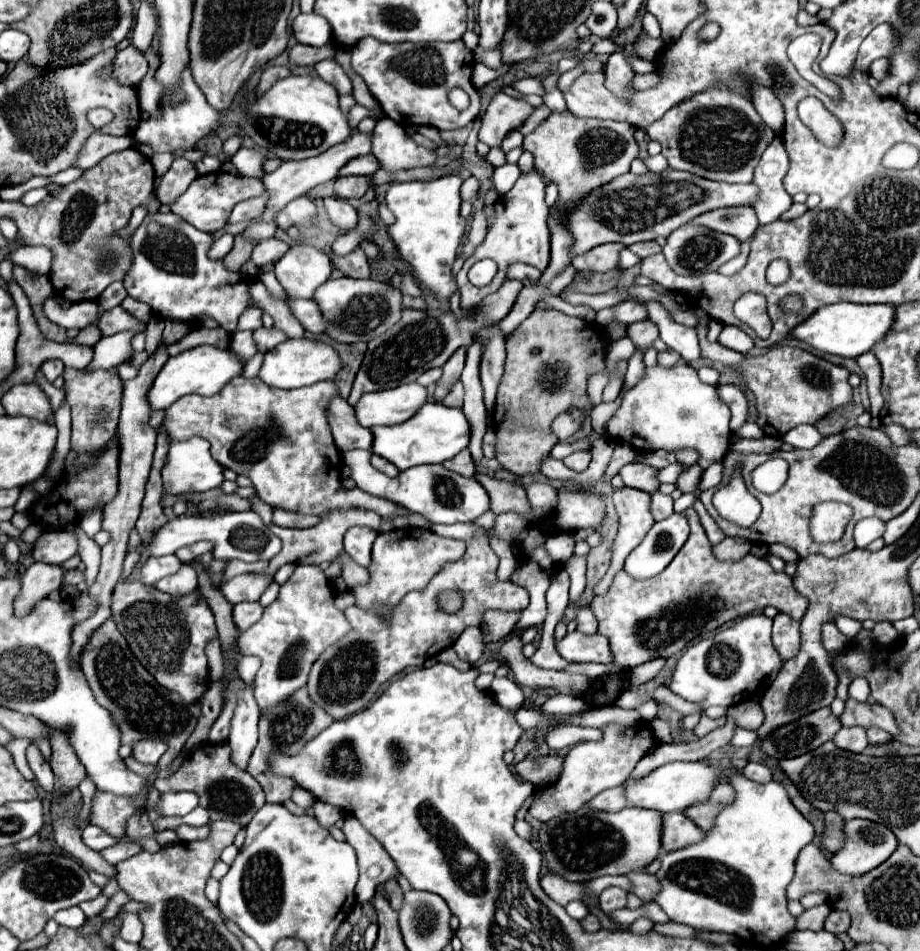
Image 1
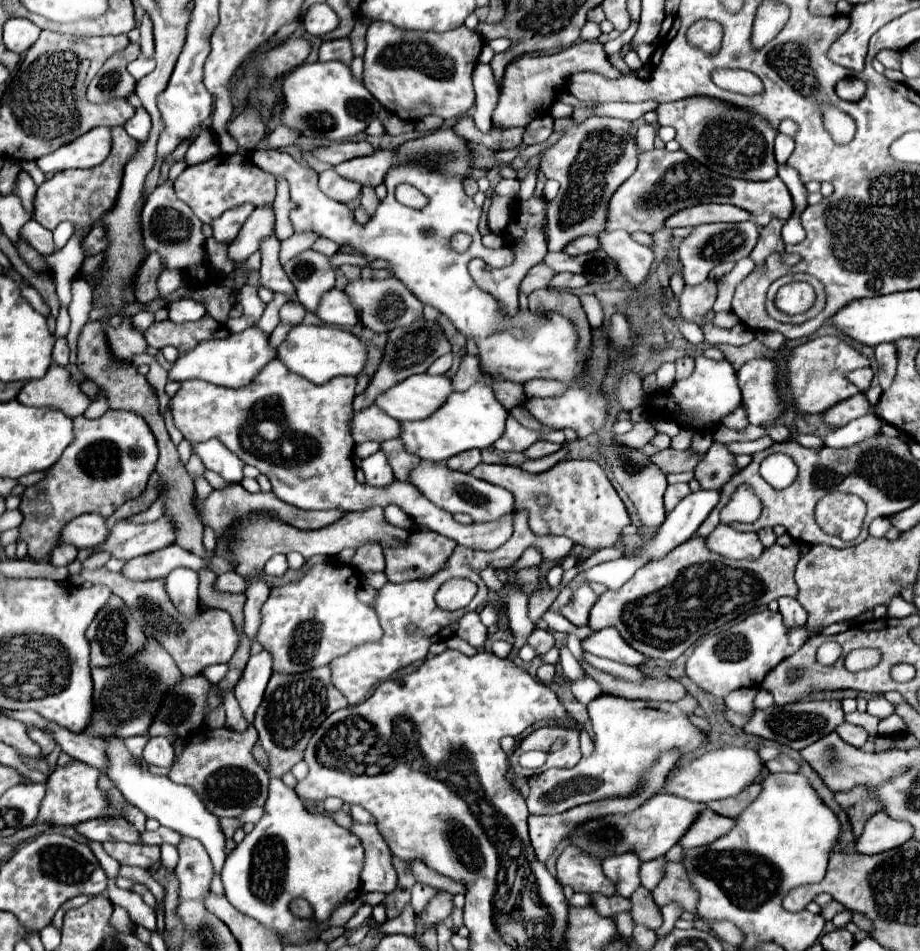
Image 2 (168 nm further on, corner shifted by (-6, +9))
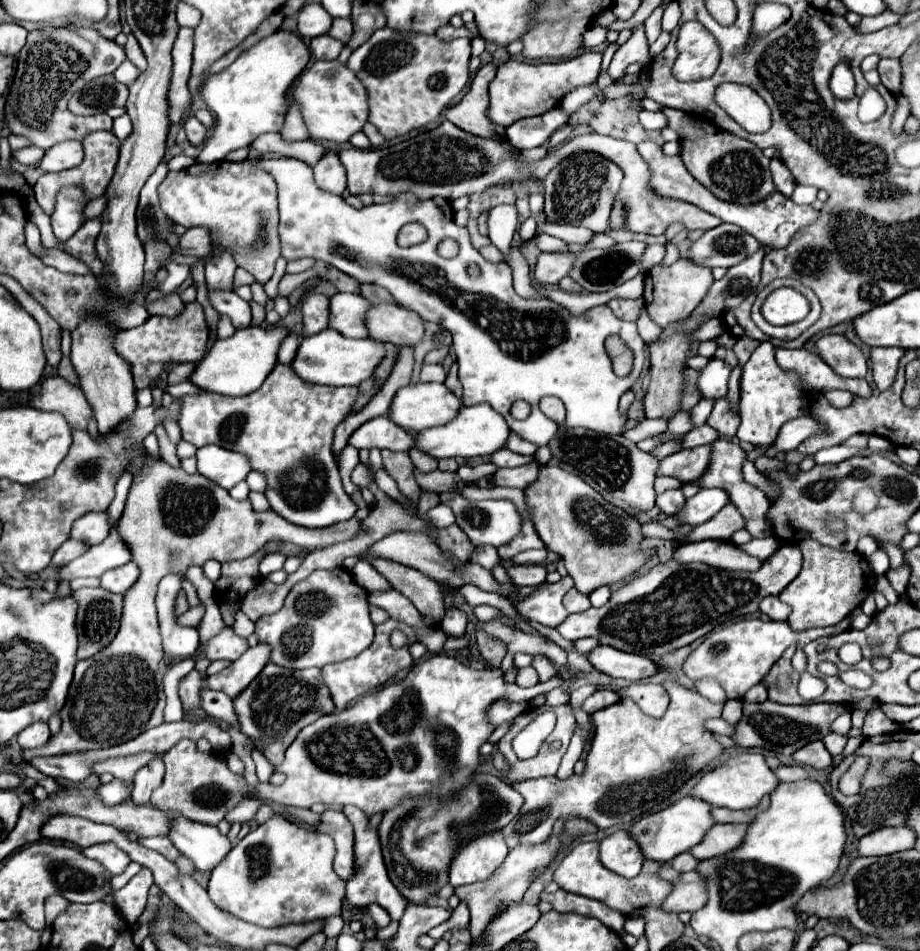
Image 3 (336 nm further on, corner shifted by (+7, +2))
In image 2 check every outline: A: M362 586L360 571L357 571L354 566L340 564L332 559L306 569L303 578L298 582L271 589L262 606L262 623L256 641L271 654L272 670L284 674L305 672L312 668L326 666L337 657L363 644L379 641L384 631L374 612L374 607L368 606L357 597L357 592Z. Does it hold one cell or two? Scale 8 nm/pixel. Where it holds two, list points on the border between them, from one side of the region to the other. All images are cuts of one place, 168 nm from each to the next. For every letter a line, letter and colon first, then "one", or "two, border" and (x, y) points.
A: one

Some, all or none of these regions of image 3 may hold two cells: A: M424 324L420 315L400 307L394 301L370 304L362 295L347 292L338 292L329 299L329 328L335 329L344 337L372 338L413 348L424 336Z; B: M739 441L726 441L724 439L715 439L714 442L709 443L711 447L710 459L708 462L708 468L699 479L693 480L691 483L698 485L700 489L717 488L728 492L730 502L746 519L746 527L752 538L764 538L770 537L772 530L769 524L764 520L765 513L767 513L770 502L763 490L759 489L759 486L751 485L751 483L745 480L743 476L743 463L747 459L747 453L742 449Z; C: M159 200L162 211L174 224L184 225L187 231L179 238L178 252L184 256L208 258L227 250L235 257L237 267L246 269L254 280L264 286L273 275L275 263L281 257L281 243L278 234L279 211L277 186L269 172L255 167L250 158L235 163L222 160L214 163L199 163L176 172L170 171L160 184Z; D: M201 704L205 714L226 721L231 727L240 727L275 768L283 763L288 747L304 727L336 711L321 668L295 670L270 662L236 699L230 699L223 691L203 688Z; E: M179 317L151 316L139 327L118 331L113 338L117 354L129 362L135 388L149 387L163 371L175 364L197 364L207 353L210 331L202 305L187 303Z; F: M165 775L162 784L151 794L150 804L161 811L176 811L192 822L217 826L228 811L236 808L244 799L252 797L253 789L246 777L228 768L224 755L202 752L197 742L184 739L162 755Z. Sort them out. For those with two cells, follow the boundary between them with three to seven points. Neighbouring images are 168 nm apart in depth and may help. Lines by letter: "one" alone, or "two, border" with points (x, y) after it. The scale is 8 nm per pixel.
A: two, border (371, 304), (364, 313), (364, 322), (369, 337)
B: one
C: two, border (188, 228), (197, 225), (203, 225), (207, 228), (212, 240), (210, 255)
D: two, border (233, 699), (233, 709), (241, 727)
E: one
F: one

